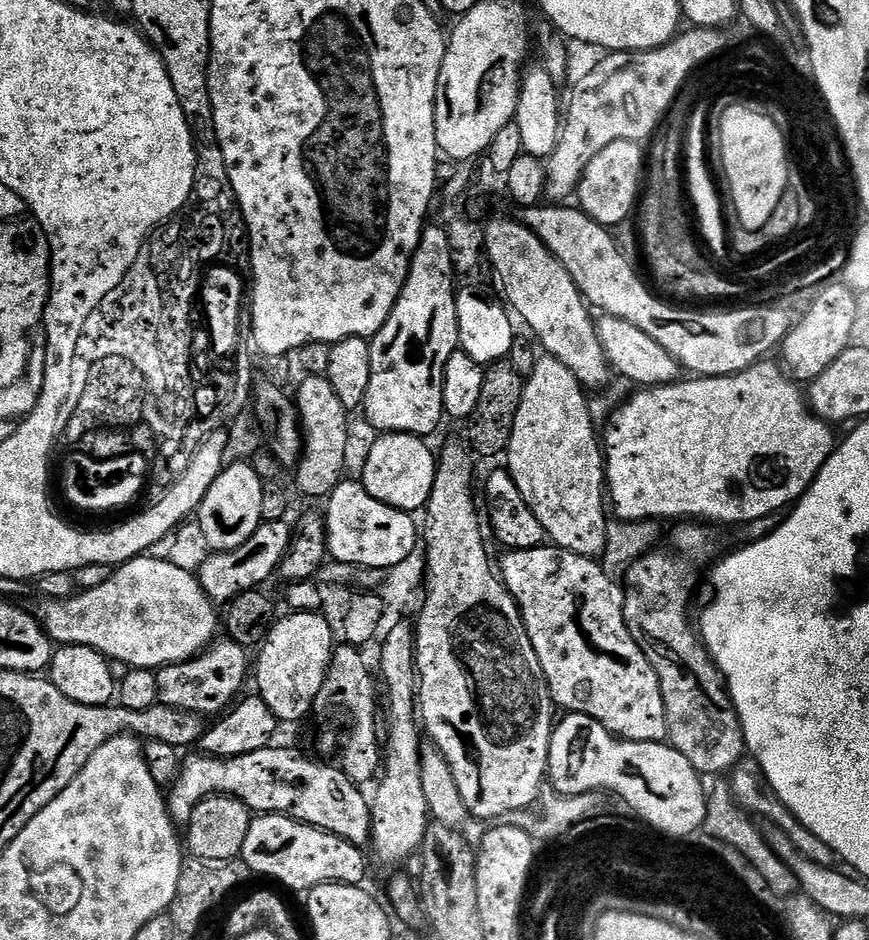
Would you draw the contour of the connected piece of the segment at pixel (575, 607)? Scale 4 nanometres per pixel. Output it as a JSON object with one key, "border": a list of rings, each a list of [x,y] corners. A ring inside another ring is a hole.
{"border":[[[557,546],[508,550],[503,554],[505,556],[498,560],[498,575],[520,607],[530,642],[534,642],[534,654],[538,654],[538,662],[542,662],[553,705],[557,709],[565,708],[563,711],[568,714],[577,712],[594,718],[622,740],[652,744],[667,741],[668,723],[658,674],[654,674],[654,666],[650,666],[626,626],[624,589],[612,581],[615,579],[604,571],[603,563]]]}

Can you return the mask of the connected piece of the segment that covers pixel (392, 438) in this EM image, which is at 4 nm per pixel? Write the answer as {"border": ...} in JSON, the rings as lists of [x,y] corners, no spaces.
{"border":[[[389,432],[375,437],[372,449],[364,460],[364,476],[362,483],[366,491],[378,502],[391,508],[397,508],[409,514],[423,509],[430,498],[430,490],[434,486],[437,453],[427,448],[425,441],[419,436],[411,436],[409,432]]]}

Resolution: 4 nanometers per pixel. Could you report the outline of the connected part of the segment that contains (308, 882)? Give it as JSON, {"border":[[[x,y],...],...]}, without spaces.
{"border":[[[260,814],[253,819],[250,831],[246,834],[242,859],[257,877],[269,876],[304,894],[319,884],[363,885],[368,864],[360,852],[363,851],[349,840],[343,840],[309,824],[299,824],[289,816]]]}

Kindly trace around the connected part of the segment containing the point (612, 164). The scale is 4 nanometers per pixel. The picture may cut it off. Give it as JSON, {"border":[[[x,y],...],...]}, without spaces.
{"border":[[[623,140],[622,142],[610,142],[602,154],[594,154],[594,160],[586,166],[584,177],[580,179],[578,189],[578,204],[583,212],[597,223],[605,226],[620,224],[628,215],[633,215],[634,209],[638,204],[638,197],[642,192],[642,173],[646,168],[646,152],[644,152],[639,143],[635,140]]]}

